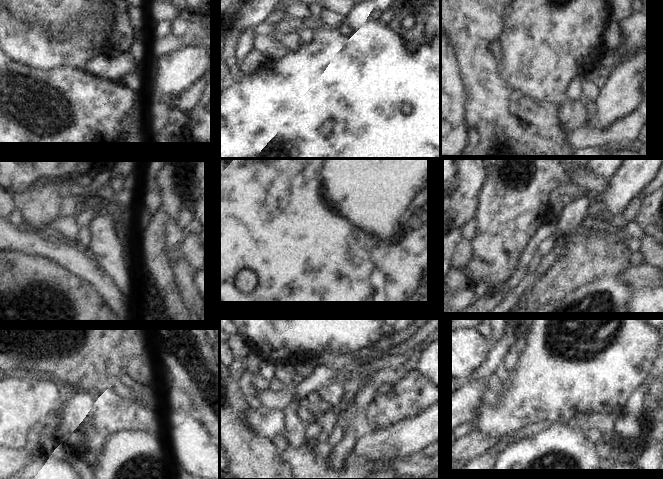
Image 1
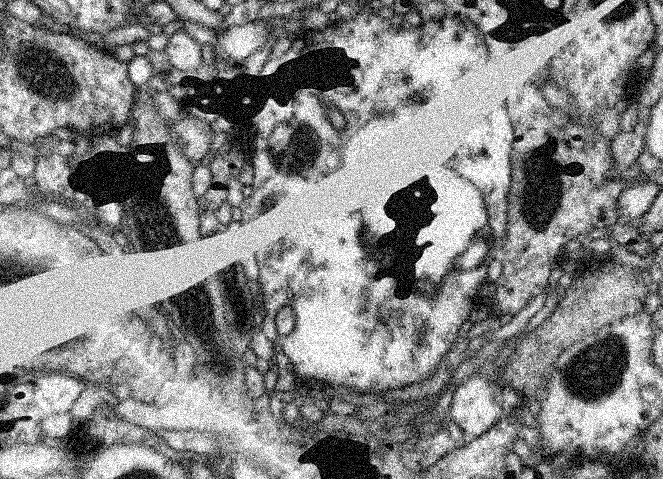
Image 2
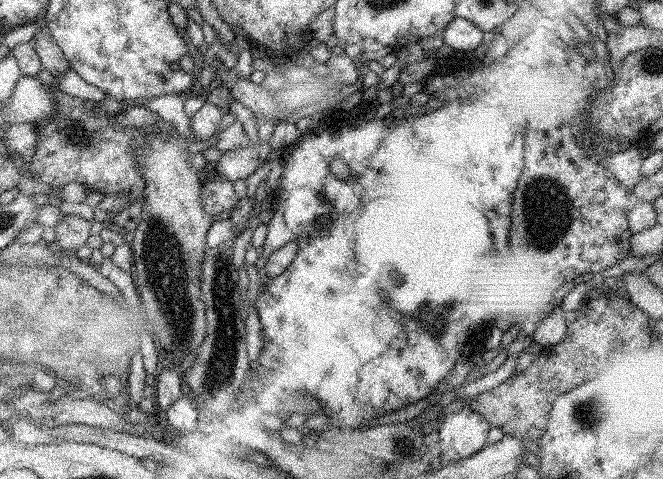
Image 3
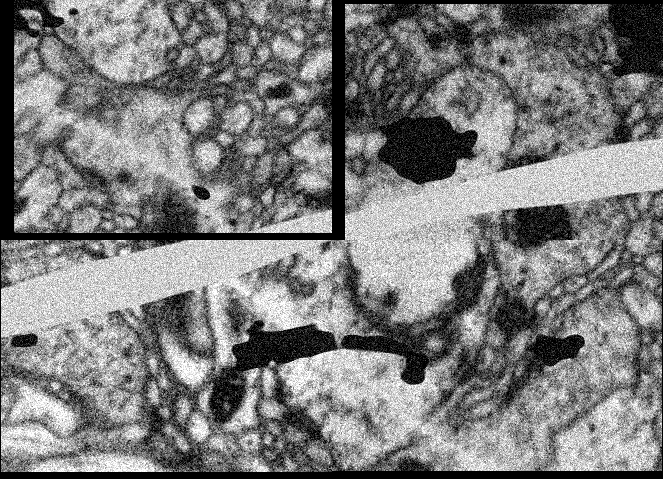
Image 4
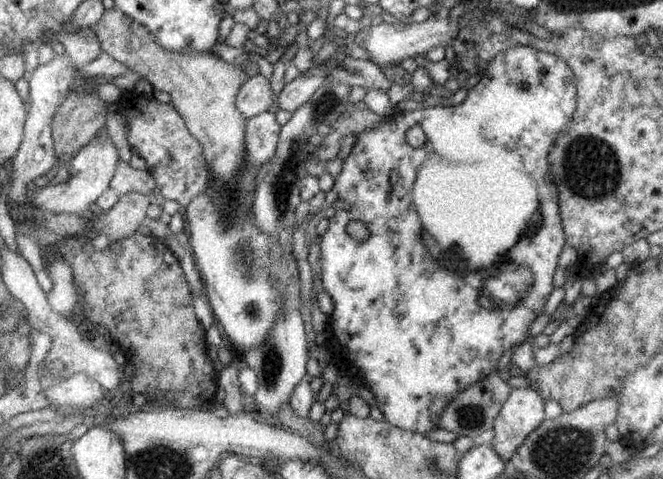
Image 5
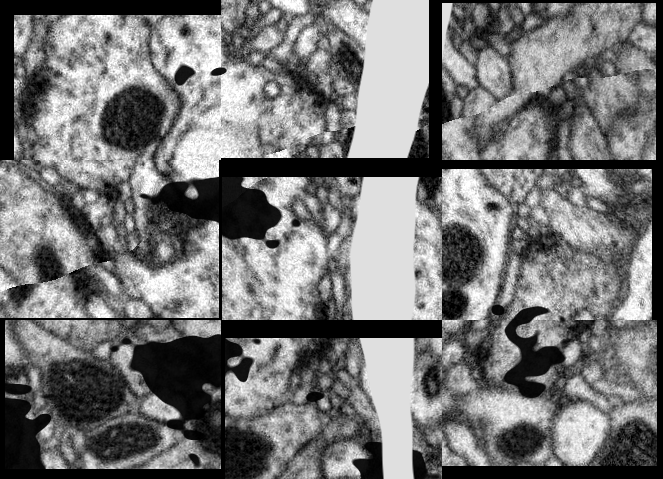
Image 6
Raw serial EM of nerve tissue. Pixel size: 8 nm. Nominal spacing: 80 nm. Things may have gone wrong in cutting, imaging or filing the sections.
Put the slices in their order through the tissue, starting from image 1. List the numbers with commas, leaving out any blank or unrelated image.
1, 2, 3, 4, 5, 6

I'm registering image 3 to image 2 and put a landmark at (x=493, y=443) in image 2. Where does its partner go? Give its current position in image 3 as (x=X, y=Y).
(x=476, y=466)

